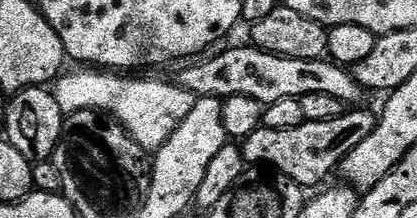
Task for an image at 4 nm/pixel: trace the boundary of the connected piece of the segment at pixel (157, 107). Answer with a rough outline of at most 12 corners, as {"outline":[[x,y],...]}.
{"outline":[[66,71],[66,114],[113,117],[146,150],[175,134],[195,96],[163,80]]}

